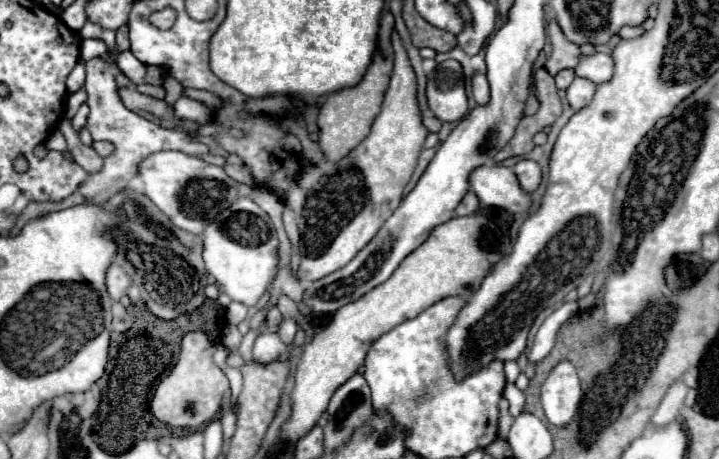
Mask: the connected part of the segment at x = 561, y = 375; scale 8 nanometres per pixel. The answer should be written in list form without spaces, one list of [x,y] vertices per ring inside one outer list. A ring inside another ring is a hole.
[[[560,361],[542,385],[542,407],[546,419],[554,427],[566,427],[576,415],[580,403],[580,383],[576,367],[570,361]]]

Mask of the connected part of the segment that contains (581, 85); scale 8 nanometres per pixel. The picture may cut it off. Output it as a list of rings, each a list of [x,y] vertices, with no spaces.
[[[576,77],[572,81],[572,85],[566,89],[566,99],[574,111],[580,111],[582,107],[586,107],[592,101],[594,91],[596,91],[594,83],[590,83],[588,79]]]

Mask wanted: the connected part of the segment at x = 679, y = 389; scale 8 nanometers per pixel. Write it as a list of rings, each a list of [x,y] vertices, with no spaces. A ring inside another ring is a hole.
[[[682,379],[674,381],[674,383],[668,387],[664,399],[660,401],[656,413],[652,415],[652,423],[660,427],[660,425],[668,425],[670,421],[678,419],[678,417],[680,417],[680,409],[682,409],[682,405],[684,405],[686,393],[688,393],[688,385],[686,385]]]

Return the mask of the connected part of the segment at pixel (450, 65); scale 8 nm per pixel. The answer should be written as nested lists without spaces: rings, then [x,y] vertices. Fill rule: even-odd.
[[[448,59],[428,75],[428,105],[440,121],[460,121],[468,111],[464,75],[458,61]]]

